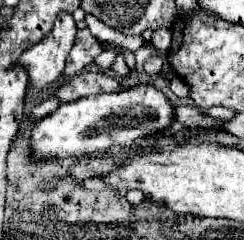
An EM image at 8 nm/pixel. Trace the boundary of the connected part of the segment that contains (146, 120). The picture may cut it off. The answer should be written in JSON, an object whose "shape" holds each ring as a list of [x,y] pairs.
{"shape":[[[137,84],[113,94],[97,94],[61,104],[53,114],[39,120],[31,132],[31,150],[37,162],[57,158],[69,164],[69,158],[93,156],[111,146],[133,144],[169,128],[175,120],[175,104],[151,84]]]}

